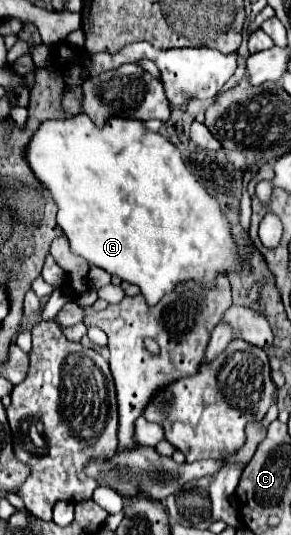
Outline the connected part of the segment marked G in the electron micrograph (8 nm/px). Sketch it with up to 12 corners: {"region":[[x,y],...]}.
{"region":[[132,118],[46,120],[26,162],[74,254],[140,286],[236,270],[218,202]]}

